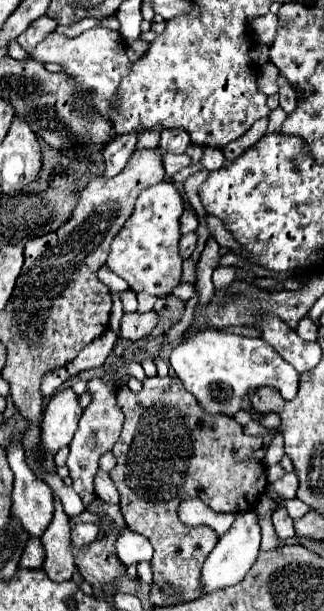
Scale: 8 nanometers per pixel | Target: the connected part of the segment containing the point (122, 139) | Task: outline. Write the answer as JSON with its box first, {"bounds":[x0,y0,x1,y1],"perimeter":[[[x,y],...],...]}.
{"bounds":[103,128,141,178],"perimeter":[[[141,128],[129,132],[129,134],[119,134],[115,136],[115,140],[111,140],[105,148],[103,148],[103,158],[105,158],[105,178],[113,178],[117,176],[123,166],[129,162],[131,154],[135,152],[135,144],[137,144],[137,136],[139,136]]]}

